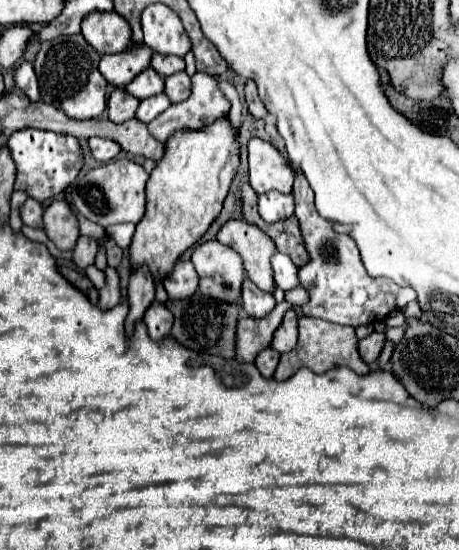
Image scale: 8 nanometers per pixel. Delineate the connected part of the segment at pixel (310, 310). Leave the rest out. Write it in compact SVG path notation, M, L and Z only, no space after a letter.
M289 159L289 167L295 171L295 183L293 183L293 197L295 197L295 217L299 219L305 247L311 255L311 261L303 267L299 267L299 281L309 293L309 303L301 307L301 311L309 317L327 319L331 323L359 327L369 325L375 321L383 321L391 311L403 309L407 303L415 301L417 295L413 289L399 287L391 279L373 279L365 273L365 267L361 263L359 251L355 247L355 241L347 235L339 235L333 231L331 223L323 219L313 205L313 191L303 175Z

